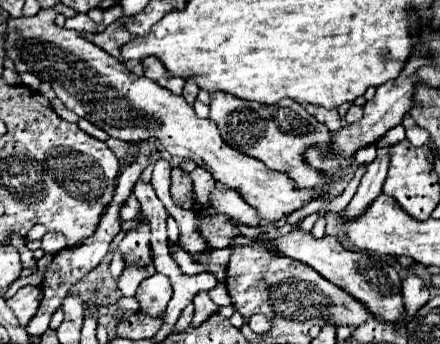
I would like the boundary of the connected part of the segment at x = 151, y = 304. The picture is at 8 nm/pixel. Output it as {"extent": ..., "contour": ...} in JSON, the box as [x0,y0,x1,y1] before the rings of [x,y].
{"extent":[136,275,172,317],"contour":[[[152,275],[144,279],[136,291],[136,299],[140,303],[140,313],[150,317],[160,317],[172,297],[172,285],[164,275]]]}

